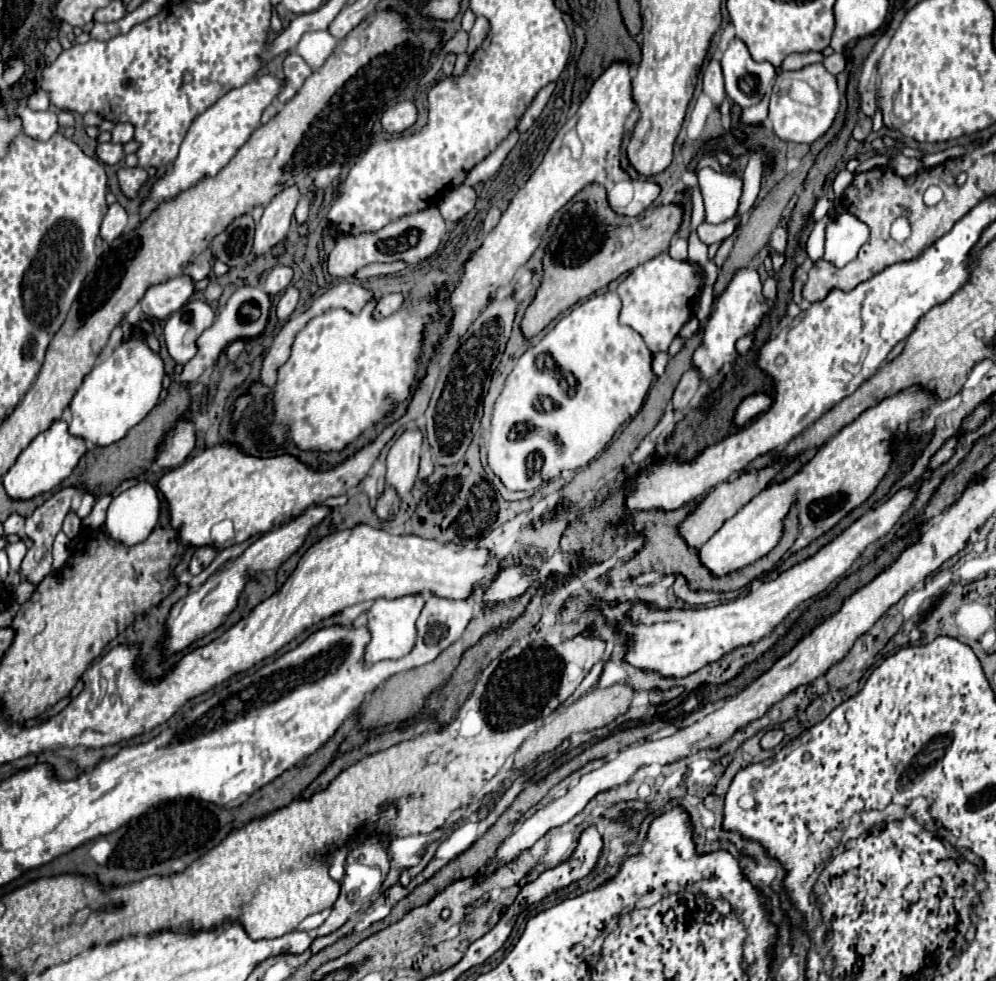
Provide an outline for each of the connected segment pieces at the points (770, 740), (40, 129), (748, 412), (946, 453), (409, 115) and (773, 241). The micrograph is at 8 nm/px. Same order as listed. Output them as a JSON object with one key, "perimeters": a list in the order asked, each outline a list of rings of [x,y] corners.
{"perimeters":[[[[770,729],[770,731],[766,731],[766,735],[762,737],[762,741],[760,741],[760,745],[762,745],[762,749],[772,749],[772,747],[776,747],[780,741],[782,741],[782,737],[784,737],[784,731],[782,729]]],[[[24,107],[20,111],[22,133],[38,141],[48,141],[58,131],[58,117],[52,111],[30,111]]],[[[752,395],[752,397],[746,397],[746,399],[740,403],[738,411],[736,411],[734,423],[736,423],[738,427],[746,425],[752,417],[760,415],[762,411],[766,411],[766,409],[770,407],[770,403],[772,403],[772,399],[770,399],[768,395]]],[[[956,437],[954,439],[948,439],[946,441],[946,445],[932,457],[932,463],[930,463],[930,471],[932,469],[936,469],[940,463],[944,463],[944,461],[948,461],[950,457],[952,457],[952,451],[954,451],[954,445],[956,445]]],[[[400,101],[394,107],[388,107],[388,111],[384,111],[380,121],[388,133],[402,133],[410,125],[414,125],[416,107],[412,101]]],[[[778,225],[770,237],[770,245],[774,251],[784,251],[786,249],[786,243],[788,243],[788,227],[782,227]]]]}

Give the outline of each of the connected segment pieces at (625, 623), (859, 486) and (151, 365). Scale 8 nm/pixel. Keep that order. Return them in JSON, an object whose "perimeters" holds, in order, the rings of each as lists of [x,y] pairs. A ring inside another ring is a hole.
{"perimeters":[[[[916,487],[900,489],[894,497],[882,503],[876,509],[864,513],[858,521],[854,521],[846,531],[842,531],[836,539],[824,545],[812,557],[796,563],[788,571],[780,573],[776,579],[764,581],[758,589],[752,589],[748,595],[700,609],[674,609],[674,611],[658,611],[650,609],[642,603],[634,605],[634,609],[626,603],[618,603],[614,607],[604,605],[604,615],[610,621],[620,621],[622,635],[634,635],[634,645],[626,653],[626,661],[640,669],[652,669],[666,677],[686,677],[704,665],[718,661],[732,649],[740,645],[748,645],[760,641],[802,601],[822,593],[836,577],[846,573],[850,565],[856,561],[860,551],[864,551],[870,543],[874,543],[880,535],[886,535],[898,517],[912,505]]],[[[910,387],[908,391],[888,397],[864,411],[854,423],[846,425],[824,447],[820,447],[818,453],[800,471],[796,471],[796,475],[780,483],[768,485],[734,517],[730,517],[698,549],[700,563],[714,577],[722,577],[758,561],[782,539],[784,519],[794,505],[798,507],[800,537],[792,545],[792,553],[832,529],[842,517],[846,517],[854,507],[858,507],[872,495],[892,463],[888,447],[892,443],[894,431],[898,431],[900,423],[908,421],[908,417],[920,415],[930,405],[930,399],[934,397],[928,391],[922,391],[920,387]]],[[[128,341],[122,343],[114,353],[100,363],[84,377],[80,389],[76,391],[70,411],[72,421],[68,425],[70,433],[90,441],[98,447],[118,443],[126,433],[136,427],[156,405],[162,391],[164,363],[160,355],[152,353],[146,343]]]]}

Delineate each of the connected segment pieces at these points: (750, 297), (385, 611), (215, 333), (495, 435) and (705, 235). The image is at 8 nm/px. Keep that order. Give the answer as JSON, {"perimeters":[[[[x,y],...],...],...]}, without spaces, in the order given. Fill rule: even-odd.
{"perimeters":[[[[742,267],[740,271],[736,271],[736,275],[730,279],[728,287],[724,287],[720,295],[714,293],[714,285],[704,285],[702,297],[696,309],[696,317],[704,327],[704,339],[702,339],[702,345],[694,351],[694,365],[700,369],[704,381],[720,373],[720,369],[728,365],[732,357],[736,357],[734,343],[742,335],[756,331],[766,311],[768,311],[768,303],[762,295],[762,281],[756,269],[752,267]]],[[[422,593],[416,595],[404,595],[398,599],[376,599],[368,613],[368,629],[372,635],[372,641],[366,647],[364,661],[376,663],[382,659],[400,659],[404,657],[412,647],[416,639],[416,619],[424,607],[426,599]]],[[[240,287],[228,299],[228,303],[220,309],[220,315],[214,321],[214,325],[200,335],[200,339],[198,339],[198,353],[196,353],[194,359],[190,359],[184,365],[184,371],[180,373],[178,381],[182,381],[182,383],[196,381],[208,367],[214,365],[218,353],[226,345],[230,345],[236,339],[250,339],[250,337],[260,335],[262,329],[264,329],[264,325],[266,325],[266,321],[268,321],[268,309],[270,309],[270,297],[268,297],[268,293],[264,289],[260,289],[260,287]]],[[[614,291],[592,295],[562,317],[516,361],[494,403],[488,441],[488,465],[510,491],[538,489],[564,469],[588,465],[606,447],[620,425],[634,419],[640,411],[654,381],[652,353],[634,329],[618,323],[620,307],[620,297]]],[[[734,215],[730,217],[728,221],[724,223],[718,223],[718,225],[710,225],[710,223],[702,223],[696,231],[698,231],[698,237],[706,243],[706,245],[712,245],[712,243],[718,243],[726,237],[730,237],[738,227],[742,227],[742,215]]]]}

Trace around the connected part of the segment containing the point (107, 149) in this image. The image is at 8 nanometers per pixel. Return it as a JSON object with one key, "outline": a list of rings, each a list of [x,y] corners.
{"outline":[[[100,143],[96,149],[100,161],[104,161],[106,165],[116,165],[120,161],[124,161],[124,145],[122,143]]]}

